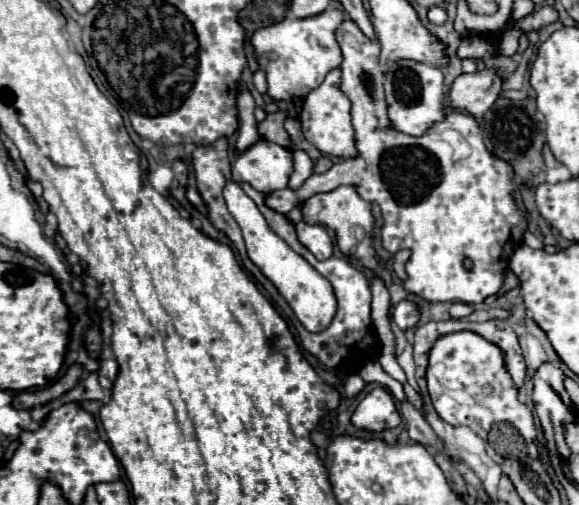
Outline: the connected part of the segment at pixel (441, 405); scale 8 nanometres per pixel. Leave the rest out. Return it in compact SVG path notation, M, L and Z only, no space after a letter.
M462 330L440 336L430 350L426 370L428 394L438 416L452 426L472 428L484 440L494 422L512 422L512 426L514 422L534 422L532 412L528 414L526 404L516 398L518 390L504 358L506 354L500 346L488 342L476 332Z

